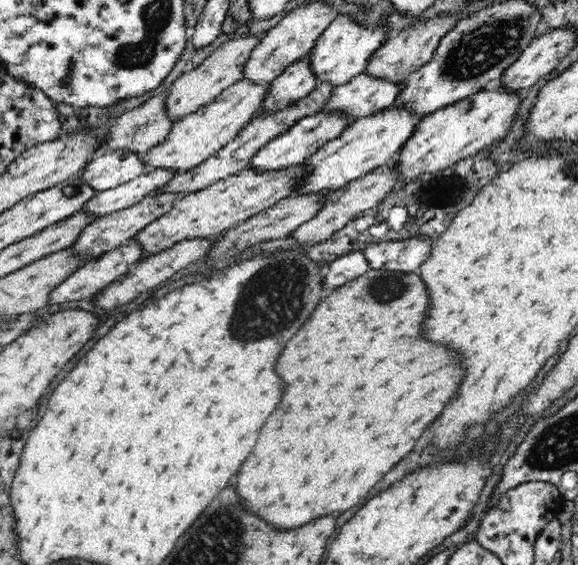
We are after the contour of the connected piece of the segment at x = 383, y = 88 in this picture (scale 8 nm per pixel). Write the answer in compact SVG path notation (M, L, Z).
M364 71L336 87L333 97L325 103L322 110L344 110L350 123L353 123L363 116L374 115L383 108L391 107L405 87L404 80L396 82Z

